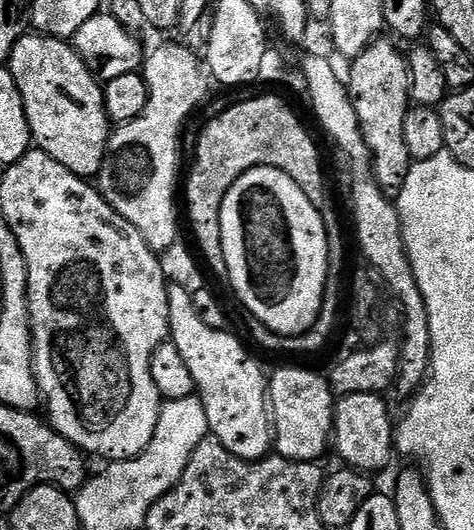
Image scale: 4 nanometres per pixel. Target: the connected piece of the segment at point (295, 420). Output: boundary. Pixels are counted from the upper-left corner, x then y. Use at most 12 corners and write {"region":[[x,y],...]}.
{"region":[[309,368],[267,380],[276,455],[320,461],[335,393]]}

